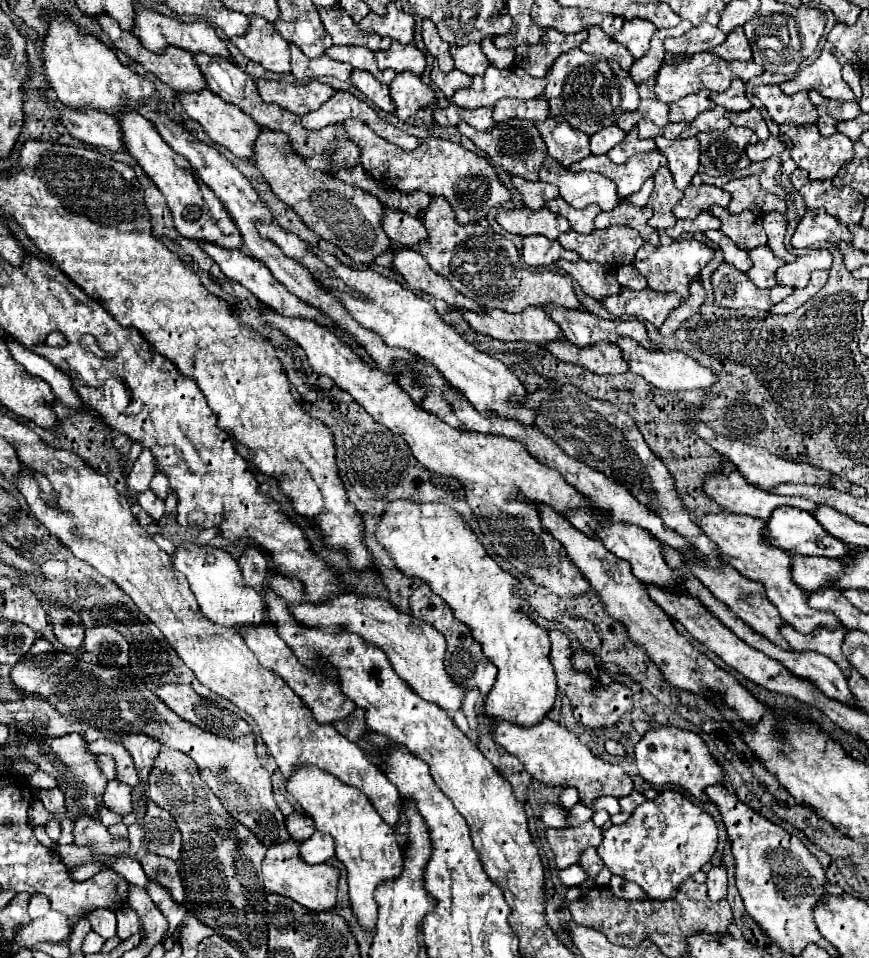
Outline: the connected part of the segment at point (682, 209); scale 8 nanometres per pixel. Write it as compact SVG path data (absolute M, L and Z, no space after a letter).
M700 184L700 186L688 186L684 190L682 200L674 206L674 214L678 218L688 218L694 220L700 212L708 210L710 206L722 206L726 208L730 204L730 196L728 192L716 188L716 186L708 186L708 184Z

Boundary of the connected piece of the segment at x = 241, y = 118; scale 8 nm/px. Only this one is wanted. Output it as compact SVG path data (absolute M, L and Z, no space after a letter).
M202 90L202 92L192 92L192 94L178 94L178 100L182 102L186 114L200 122L200 126L204 128L204 132L212 138L212 142L226 146L236 158L252 158L252 150L254 150L254 142L258 138L258 134L262 132L262 128L244 112L240 112L240 108L224 102L220 96L214 96L212 90Z

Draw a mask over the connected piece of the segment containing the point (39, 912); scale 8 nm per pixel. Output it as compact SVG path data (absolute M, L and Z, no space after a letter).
M32 896L30 898L30 906L28 906L28 914L30 918L38 918L38 916L44 916L46 912L50 910L50 902L46 896Z

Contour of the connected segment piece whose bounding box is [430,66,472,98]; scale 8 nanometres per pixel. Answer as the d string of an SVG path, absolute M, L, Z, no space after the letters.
M438 66L432 68L430 78L432 78L432 84L434 84L438 90L442 90L442 94L444 94L446 98L450 98L456 90L468 88L468 84L472 84L472 78L470 78L468 74L464 74L464 72L460 72L460 70L452 70L452 72L446 74L446 72L442 72Z

